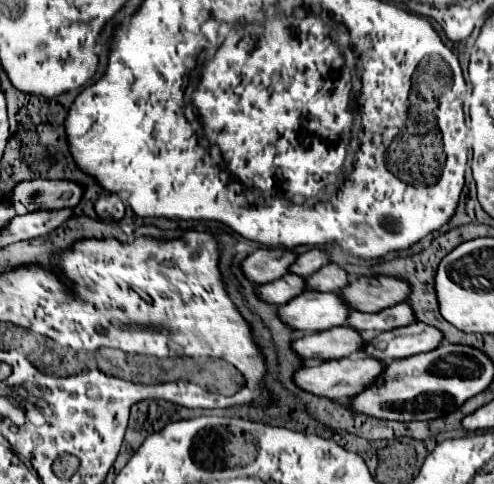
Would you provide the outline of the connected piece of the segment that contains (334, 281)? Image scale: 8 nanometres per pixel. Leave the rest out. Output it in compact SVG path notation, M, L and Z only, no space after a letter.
M326 264L318 272L306 278L308 290L322 290L322 292L340 292L340 288L348 286L348 272L338 264Z

